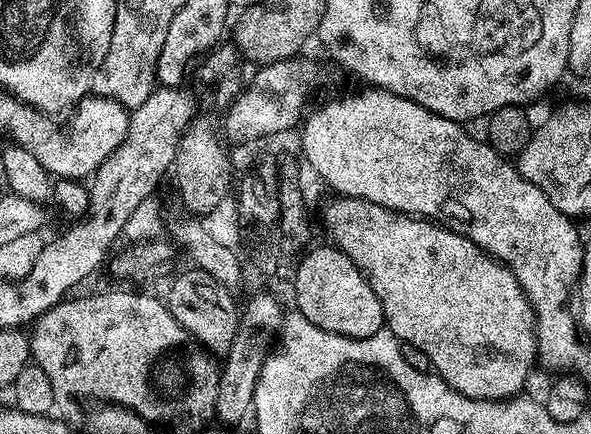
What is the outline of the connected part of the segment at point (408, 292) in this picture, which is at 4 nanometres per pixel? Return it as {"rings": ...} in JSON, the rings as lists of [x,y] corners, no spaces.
{"rings":[[[345,196],[334,198],[333,202],[324,210],[324,218],[328,221],[328,228],[332,232],[333,239],[331,238],[331,241],[358,269],[363,270],[364,275],[368,278],[368,283],[372,285],[383,304],[387,329],[395,334],[401,343],[408,345],[409,342],[414,349],[421,350],[432,361],[431,369],[439,374],[445,382],[450,383],[460,394],[467,395],[470,400],[507,400],[517,397],[523,391],[520,389],[527,384],[528,377],[532,374],[532,365],[537,365],[538,337],[536,311],[532,309],[531,300],[520,287],[515,272],[501,262],[499,258],[492,257],[488,251],[471,242],[459,230],[449,230],[447,226],[427,218],[401,214],[398,210],[388,210],[382,204],[368,202],[365,198],[348,198]]]}

